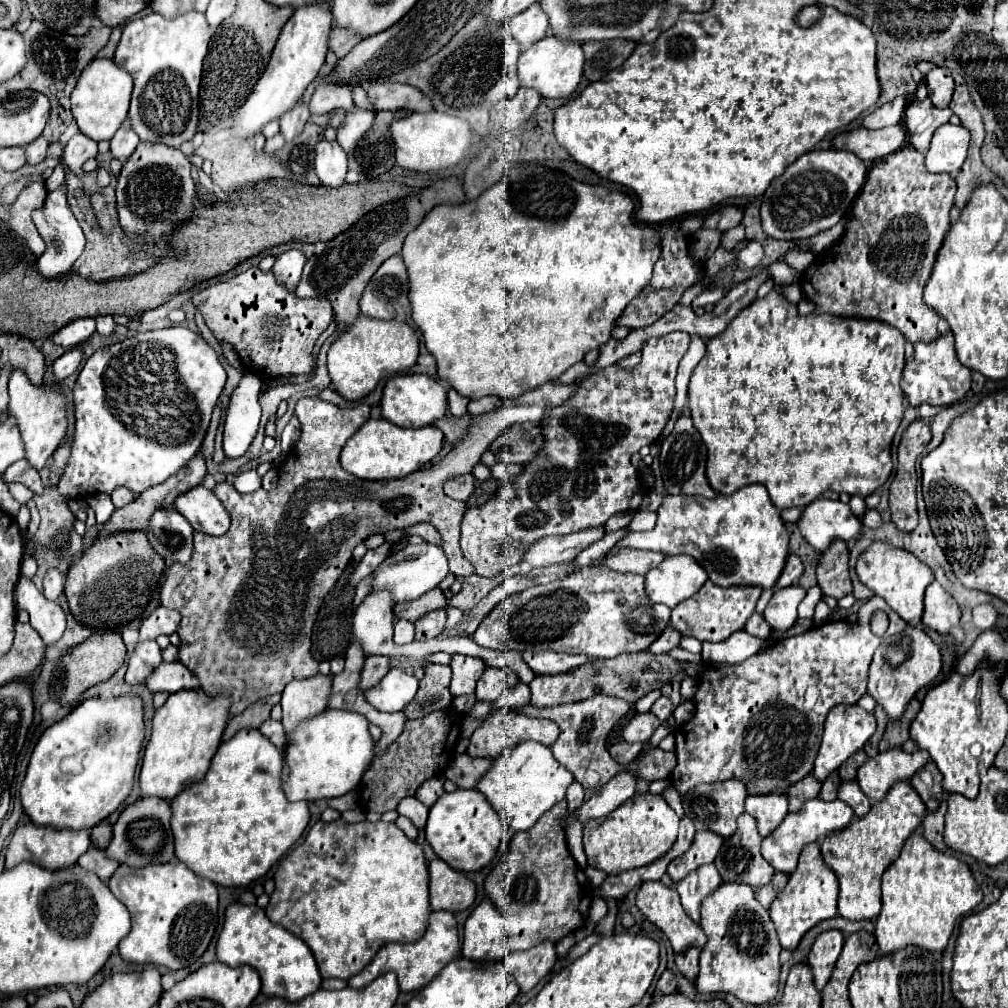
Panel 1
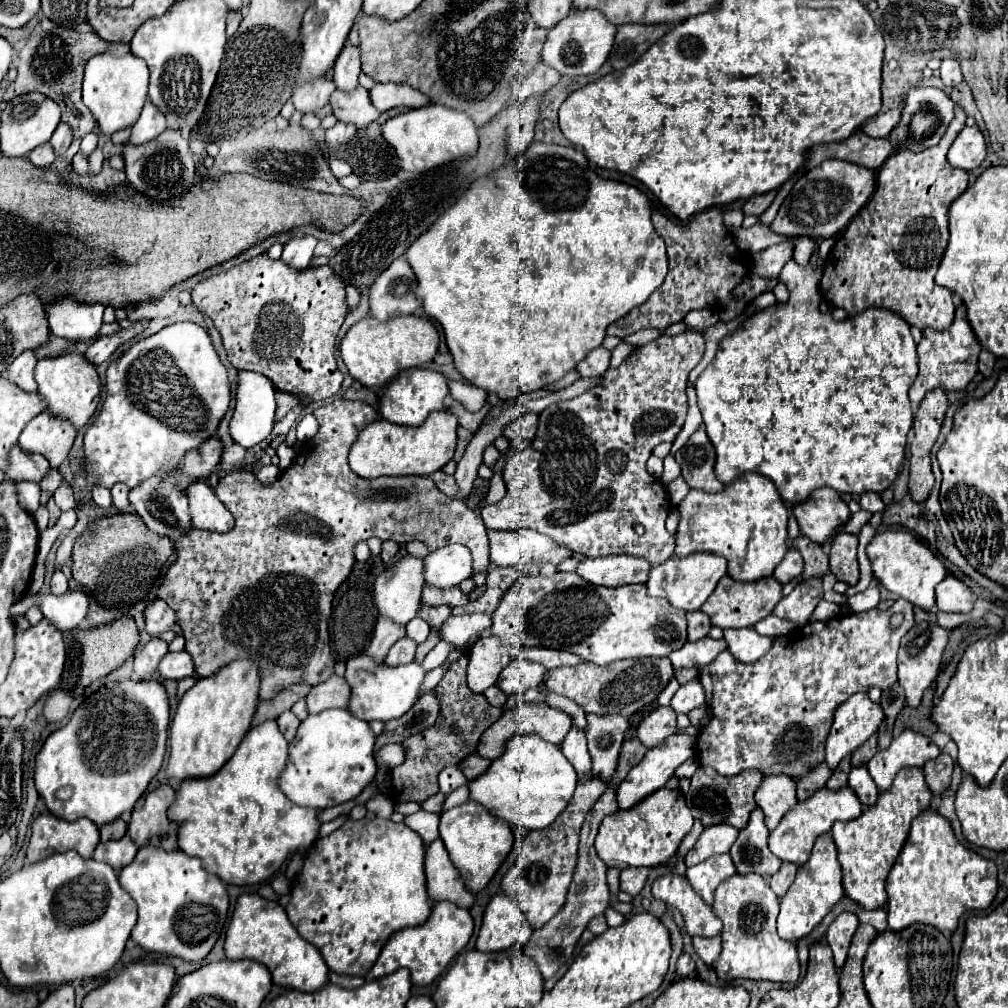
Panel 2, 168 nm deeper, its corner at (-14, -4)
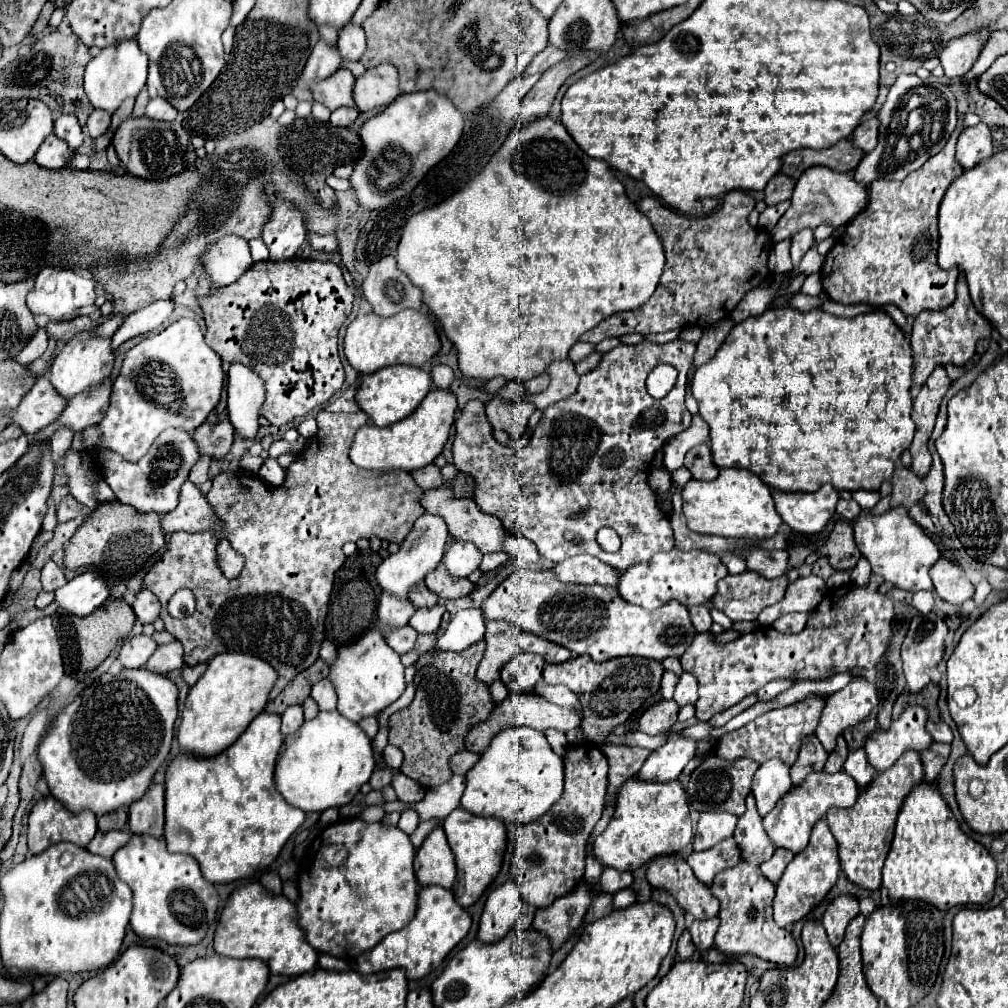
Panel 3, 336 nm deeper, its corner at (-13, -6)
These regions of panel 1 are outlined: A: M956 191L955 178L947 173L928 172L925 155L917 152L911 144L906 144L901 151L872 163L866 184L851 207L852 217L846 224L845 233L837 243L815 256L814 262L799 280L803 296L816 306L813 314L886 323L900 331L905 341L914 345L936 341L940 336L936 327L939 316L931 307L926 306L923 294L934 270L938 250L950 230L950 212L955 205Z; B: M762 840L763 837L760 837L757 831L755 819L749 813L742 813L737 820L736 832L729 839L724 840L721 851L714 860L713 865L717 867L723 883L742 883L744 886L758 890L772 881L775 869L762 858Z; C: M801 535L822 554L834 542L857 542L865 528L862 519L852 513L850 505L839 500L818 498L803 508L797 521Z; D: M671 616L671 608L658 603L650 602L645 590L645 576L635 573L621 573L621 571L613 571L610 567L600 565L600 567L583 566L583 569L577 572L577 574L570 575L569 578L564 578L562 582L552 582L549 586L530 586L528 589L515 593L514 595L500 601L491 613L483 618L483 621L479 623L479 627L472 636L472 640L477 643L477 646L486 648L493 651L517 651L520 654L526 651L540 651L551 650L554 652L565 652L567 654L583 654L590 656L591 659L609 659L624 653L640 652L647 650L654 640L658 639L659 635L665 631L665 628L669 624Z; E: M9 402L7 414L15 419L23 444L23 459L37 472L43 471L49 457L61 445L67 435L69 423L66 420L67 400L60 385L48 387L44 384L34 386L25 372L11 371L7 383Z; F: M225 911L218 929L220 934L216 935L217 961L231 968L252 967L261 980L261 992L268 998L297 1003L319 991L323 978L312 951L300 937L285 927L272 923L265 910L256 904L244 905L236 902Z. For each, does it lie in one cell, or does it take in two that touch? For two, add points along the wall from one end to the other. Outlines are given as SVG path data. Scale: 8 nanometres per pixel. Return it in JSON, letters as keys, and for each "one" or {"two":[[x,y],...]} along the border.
{"A":"one","B":"one","C":"one","D":"one","E":"one","F":"one"}

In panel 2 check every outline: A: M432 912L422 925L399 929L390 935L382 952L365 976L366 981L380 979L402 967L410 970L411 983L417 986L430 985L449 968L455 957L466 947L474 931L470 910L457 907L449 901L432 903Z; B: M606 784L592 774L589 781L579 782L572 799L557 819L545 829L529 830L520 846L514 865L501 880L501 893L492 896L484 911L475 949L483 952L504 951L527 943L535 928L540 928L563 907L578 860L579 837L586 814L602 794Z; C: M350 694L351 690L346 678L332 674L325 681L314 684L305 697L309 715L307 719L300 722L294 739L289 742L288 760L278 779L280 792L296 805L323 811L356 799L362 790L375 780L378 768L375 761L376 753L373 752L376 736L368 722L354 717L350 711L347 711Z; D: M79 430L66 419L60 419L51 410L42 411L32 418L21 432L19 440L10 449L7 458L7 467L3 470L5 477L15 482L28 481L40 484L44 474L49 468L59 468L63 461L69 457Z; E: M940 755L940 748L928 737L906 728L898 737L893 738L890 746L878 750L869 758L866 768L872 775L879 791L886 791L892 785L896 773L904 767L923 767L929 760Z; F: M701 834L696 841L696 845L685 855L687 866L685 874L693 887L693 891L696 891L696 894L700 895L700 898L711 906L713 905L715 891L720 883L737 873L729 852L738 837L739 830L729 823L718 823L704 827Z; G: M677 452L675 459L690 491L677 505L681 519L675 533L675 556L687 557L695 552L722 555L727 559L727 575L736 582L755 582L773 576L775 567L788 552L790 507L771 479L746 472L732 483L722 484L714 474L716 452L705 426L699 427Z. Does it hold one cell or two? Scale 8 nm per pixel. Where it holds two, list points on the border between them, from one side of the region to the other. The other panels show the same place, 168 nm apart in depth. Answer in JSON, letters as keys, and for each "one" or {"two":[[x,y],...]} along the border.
{"A":"one","B":{"two":[[502,892],[505,892],[519,906],[533,929]]},"C":{"two":[[346,709],[333,707],[309,714]]},"D":{"two":[[18,442],[23,450],[41,454],[49,467]]},"E":"one","F":{"two":[[728,852],[714,854],[701,862],[687,867]]},"G":{"two":[[725,485],[716,492],[690,488]]}}

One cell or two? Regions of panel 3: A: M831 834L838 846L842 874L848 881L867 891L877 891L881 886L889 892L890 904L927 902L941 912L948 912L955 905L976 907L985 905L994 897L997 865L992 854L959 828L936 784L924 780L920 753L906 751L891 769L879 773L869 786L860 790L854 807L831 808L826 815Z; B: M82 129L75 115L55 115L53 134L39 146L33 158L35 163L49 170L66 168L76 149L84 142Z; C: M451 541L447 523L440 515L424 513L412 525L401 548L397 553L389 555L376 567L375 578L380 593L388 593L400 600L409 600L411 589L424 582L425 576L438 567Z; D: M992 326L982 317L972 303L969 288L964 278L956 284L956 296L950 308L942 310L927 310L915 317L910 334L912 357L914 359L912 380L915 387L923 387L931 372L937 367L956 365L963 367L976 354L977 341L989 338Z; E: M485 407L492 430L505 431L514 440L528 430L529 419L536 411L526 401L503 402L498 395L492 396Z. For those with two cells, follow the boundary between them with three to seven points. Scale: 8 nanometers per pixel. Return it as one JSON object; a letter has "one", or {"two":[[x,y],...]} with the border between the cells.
{"A":{"two":[[923,779],[904,798],[899,807],[892,841],[881,869],[882,885]]},"B":{"two":[[53,134],[60,138],[74,153]]},"C":"one","D":"one","E":"one"}

